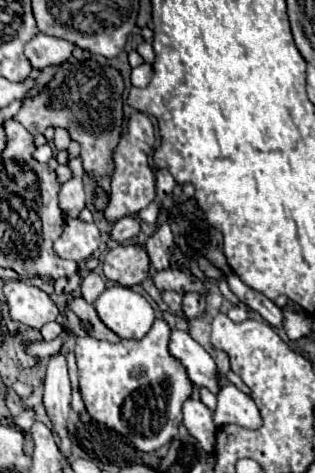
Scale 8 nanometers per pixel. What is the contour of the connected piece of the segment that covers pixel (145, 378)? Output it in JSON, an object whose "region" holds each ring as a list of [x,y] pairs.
{"region":[[[155,320],[143,340],[97,340],[77,338],[75,360],[85,408],[93,420],[129,438],[139,450],[155,452],[177,436],[183,420],[181,406],[193,392],[185,366],[169,354],[171,326]]]}

